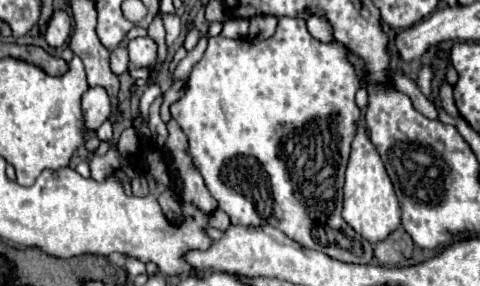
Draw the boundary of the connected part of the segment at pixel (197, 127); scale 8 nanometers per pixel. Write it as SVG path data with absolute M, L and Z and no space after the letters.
M280 18L278 28L272 38L268 40L230 40L224 36L210 38L208 48L202 56L202 60L192 68L192 74L188 78L188 86L184 96L172 104L172 118L180 124L184 134L188 136L188 156L192 158L194 168L202 174L208 192L212 198L218 202L218 208L224 210L232 224L240 226L276 226L280 228L290 240L296 240L300 246L310 248L310 250L320 250L328 254L330 258L336 258L340 262L354 262L354 264L370 264L374 258L372 254L372 244L358 236L342 218L342 202L344 202L344 172L350 160L350 148L352 140L356 136L356 122L360 120L360 108L354 102L354 96L360 88L360 76L356 76L356 68L352 68L352 62L348 60L348 50L338 44L320 44L320 40L312 38L310 32L306 30L306 20L304 18Z

